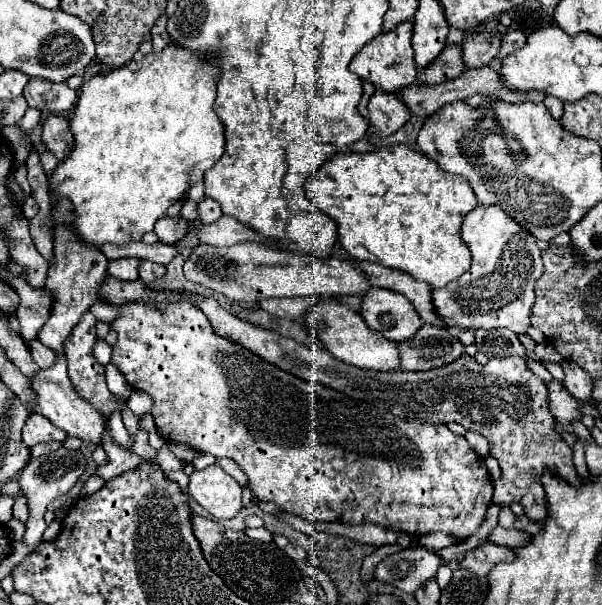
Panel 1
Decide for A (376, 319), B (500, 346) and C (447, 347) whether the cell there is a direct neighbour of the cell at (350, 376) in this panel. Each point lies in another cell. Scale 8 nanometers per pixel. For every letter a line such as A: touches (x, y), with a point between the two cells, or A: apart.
A: apart
B: touches (510, 356)
C: touches (433, 368)

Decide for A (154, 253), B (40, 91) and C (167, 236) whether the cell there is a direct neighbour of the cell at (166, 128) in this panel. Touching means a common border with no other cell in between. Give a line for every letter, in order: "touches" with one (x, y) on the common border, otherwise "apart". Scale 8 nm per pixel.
A: touches (120, 246)
B: touches (75, 102)
C: touches (158, 220)

